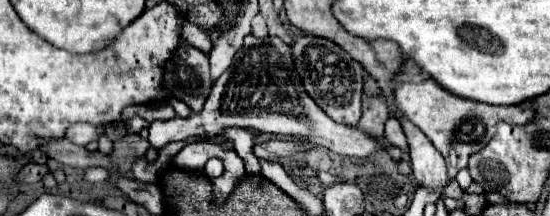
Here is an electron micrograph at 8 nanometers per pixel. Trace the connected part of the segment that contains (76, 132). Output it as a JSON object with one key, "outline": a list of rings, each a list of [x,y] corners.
{"outline":[[[71,124],[71,126],[67,128],[65,138],[67,138],[69,142],[73,142],[73,144],[85,146],[85,144],[89,144],[91,140],[97,140],[97,136],[99,136],[101,132],[105,132],[103,126],[97,128],[97,126],[91,126],[91,124]]]}

